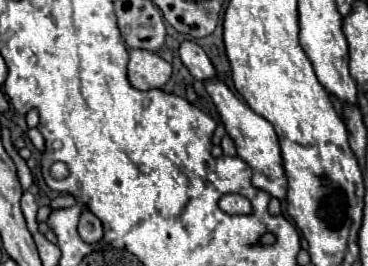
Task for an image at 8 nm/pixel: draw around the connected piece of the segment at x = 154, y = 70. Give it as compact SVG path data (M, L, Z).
M132 50L128 62L128 80L136 90L162 88L172 76L172 66L154 52Z

